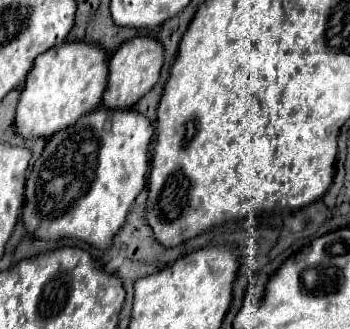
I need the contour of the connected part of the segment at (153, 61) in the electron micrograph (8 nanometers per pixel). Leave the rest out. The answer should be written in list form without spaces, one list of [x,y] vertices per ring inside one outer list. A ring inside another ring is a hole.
[[[137,36],[133,40],[123,42],[109,60],[109,80],[107,90],[103,94],[103,106],[113,110],[135,106],[159,80],[161,66],[163,66],[163,46],[159,40]]]

